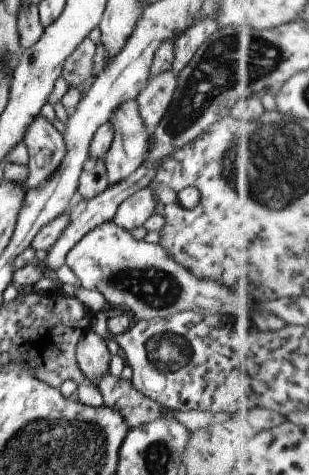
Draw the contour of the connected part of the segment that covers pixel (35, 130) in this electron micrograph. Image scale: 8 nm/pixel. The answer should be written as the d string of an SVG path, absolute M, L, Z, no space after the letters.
M39 116L31 122L29 130L23 138L29 153L28 177L25 186L27 188L41 188L61 166L67 146L61 132L53 126L53 123Z

